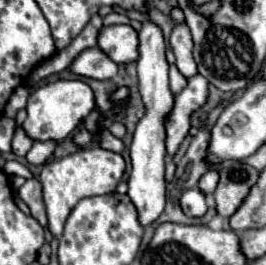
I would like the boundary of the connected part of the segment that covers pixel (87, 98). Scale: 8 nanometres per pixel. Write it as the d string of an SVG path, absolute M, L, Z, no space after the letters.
M55 80L49 84L39 86L27 102L27 120L23 122L23 128L27 136L33 140L65 140L71 132L75 132L83 120L93 112L95 98L93 90L83 80Z

